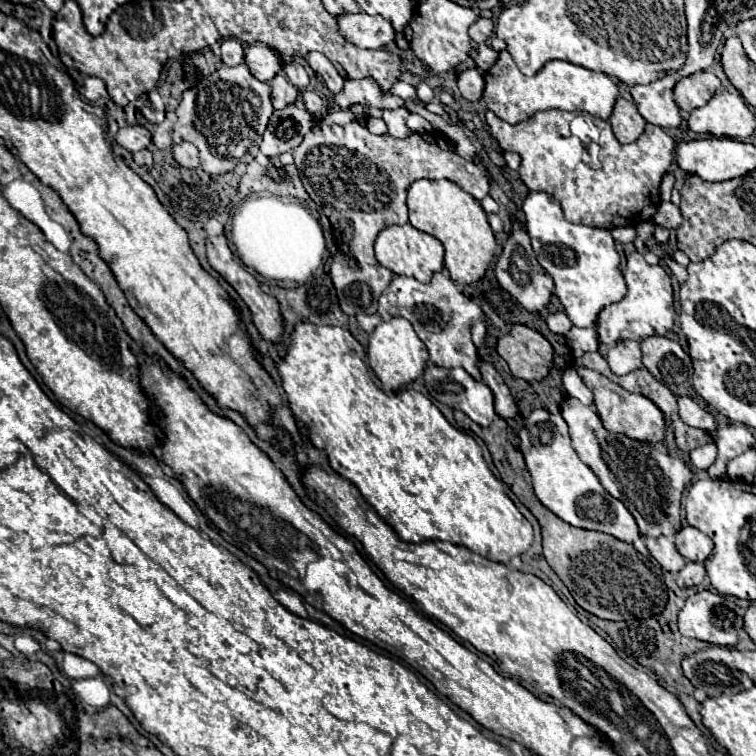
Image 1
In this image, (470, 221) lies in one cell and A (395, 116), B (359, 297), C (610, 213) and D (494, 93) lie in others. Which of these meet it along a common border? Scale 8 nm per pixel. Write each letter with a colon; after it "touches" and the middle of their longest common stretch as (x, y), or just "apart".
A: apart
B: touches (449, 181)
C: apart
D: apart

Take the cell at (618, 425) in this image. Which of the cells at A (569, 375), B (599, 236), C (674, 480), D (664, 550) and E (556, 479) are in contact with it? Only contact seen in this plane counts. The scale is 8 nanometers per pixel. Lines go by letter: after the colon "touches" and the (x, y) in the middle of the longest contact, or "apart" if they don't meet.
A: touches (584, 383)
B: apart
C: touches (617, 431)
D: apart
E: apart

